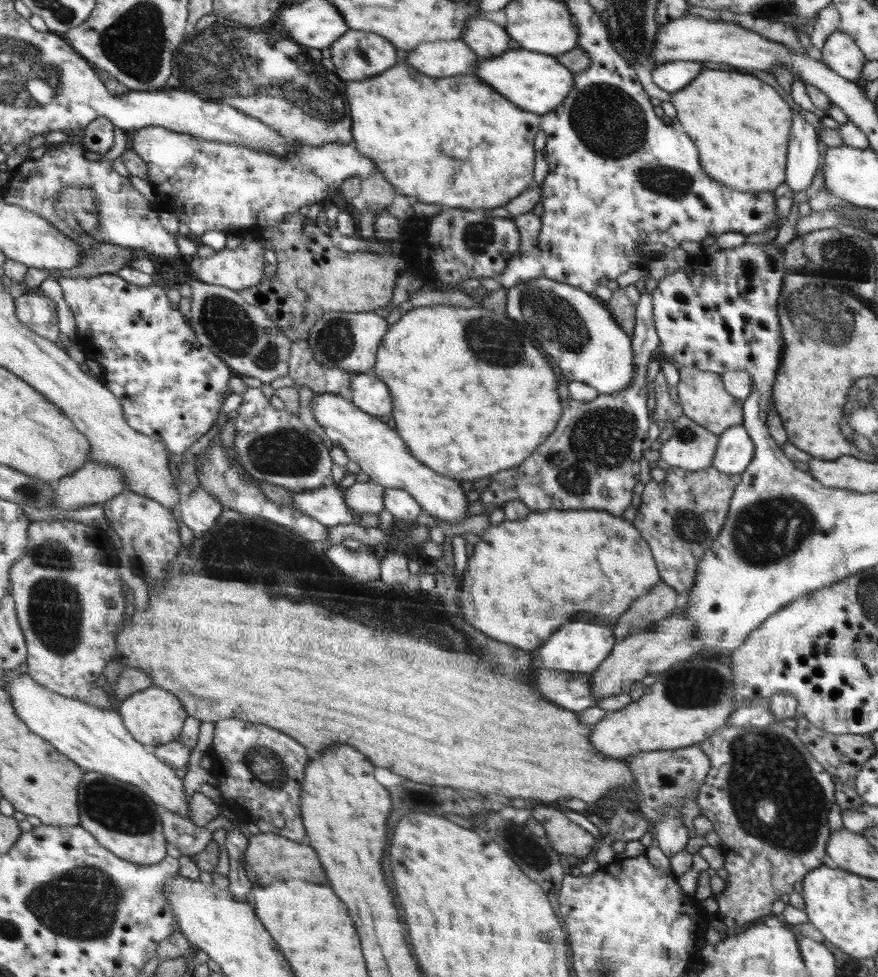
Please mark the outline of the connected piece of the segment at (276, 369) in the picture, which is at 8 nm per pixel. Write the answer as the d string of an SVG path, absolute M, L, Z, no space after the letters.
M198 279L188 282L192 288L191 310L189 324L196 333L196 340L205 347L210 348L222 362L225 362L240 376L254 376L261 383L270 384L273 380L290 374L289 356L293 343L270 317L256 306L248 304L237 291L224 286L210 286Z

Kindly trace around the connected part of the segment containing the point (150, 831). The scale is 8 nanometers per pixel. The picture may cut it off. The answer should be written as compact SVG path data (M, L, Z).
M85 772L79 785L79 824L115 855L141 865L155 865L166 856L161 814L154 801L137 786L97 772Z

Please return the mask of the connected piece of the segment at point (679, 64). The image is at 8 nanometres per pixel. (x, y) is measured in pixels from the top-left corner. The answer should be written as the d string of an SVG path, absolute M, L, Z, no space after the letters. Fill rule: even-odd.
M673 61L652 70L652 82L671 94L690 84L704 69L700 62Z

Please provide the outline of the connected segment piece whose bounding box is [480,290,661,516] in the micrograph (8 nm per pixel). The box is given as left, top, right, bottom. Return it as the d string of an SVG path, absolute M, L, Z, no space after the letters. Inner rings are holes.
M645 290L640 293L640 301L635 306L635 330L632 334L634 339L635 353L635 377L631 385L626 389L612 394L599 393L591 401L577 401L576 399L564 399L562 402L563 414L560 418L560 426L556 426L556 434L544 442L524 462L522 466L516 466L512 470L502 470L494 474L488 488L480 494L480 504L484 506L482 516L490 516L490 513L498 507L503 507L511 501L522 501L530 511L544 512L548 510L604 510L610 514L622 514L630 506L634 484L638 483L640 472L640 458L642 452L652 447L648 438L648 406L646 406L646 365L659 353L661 346L659 336L653 319L652 295Z

